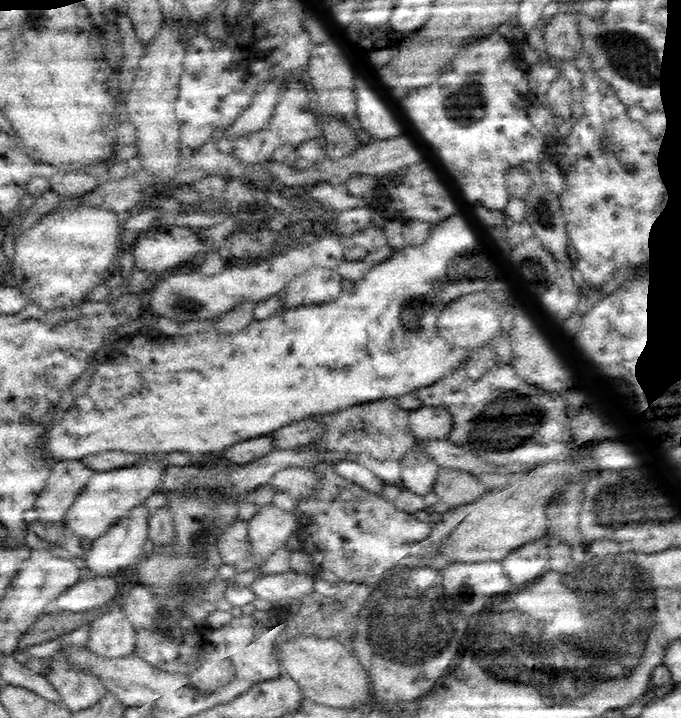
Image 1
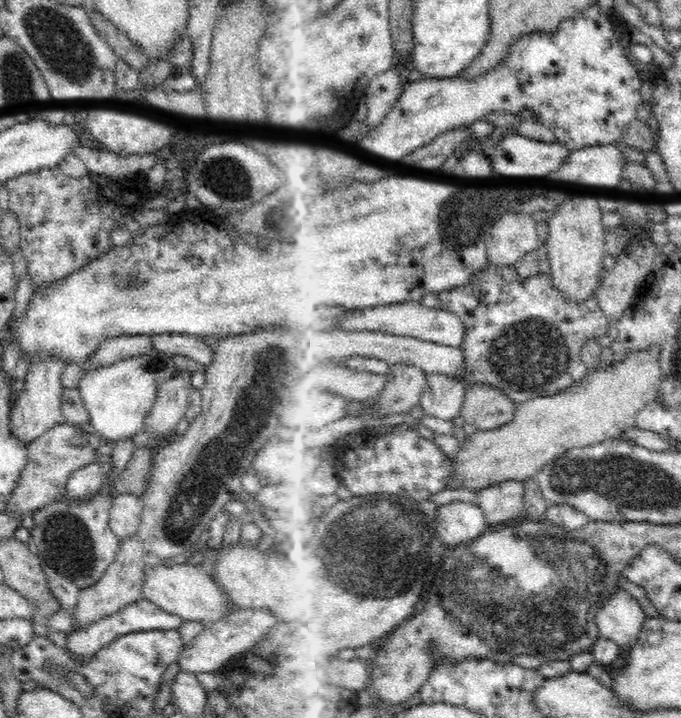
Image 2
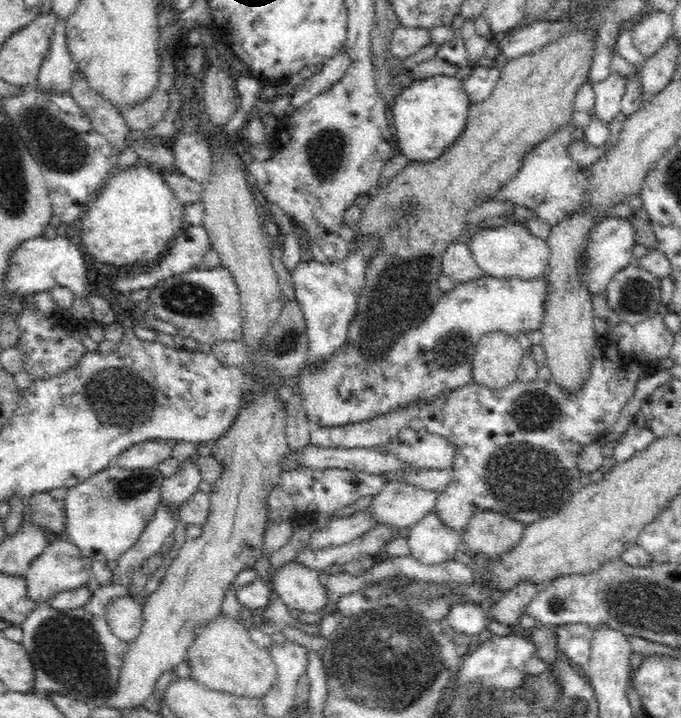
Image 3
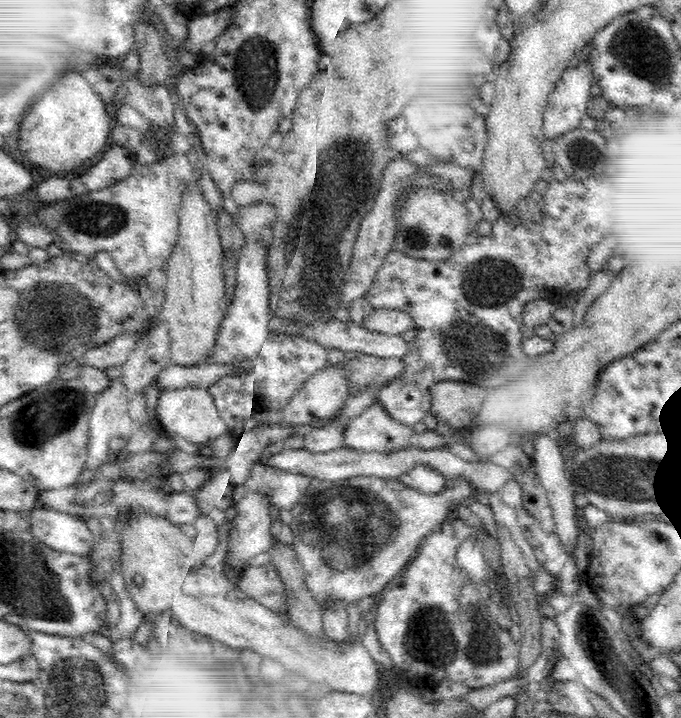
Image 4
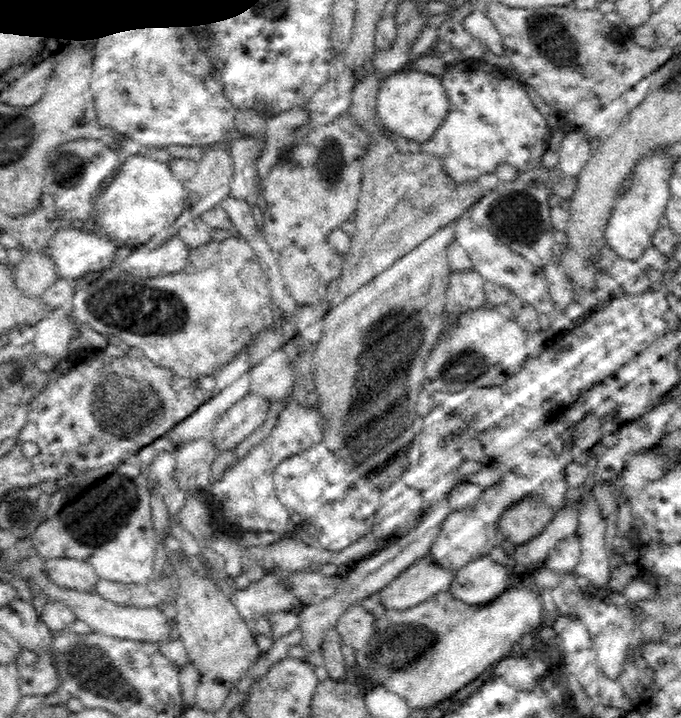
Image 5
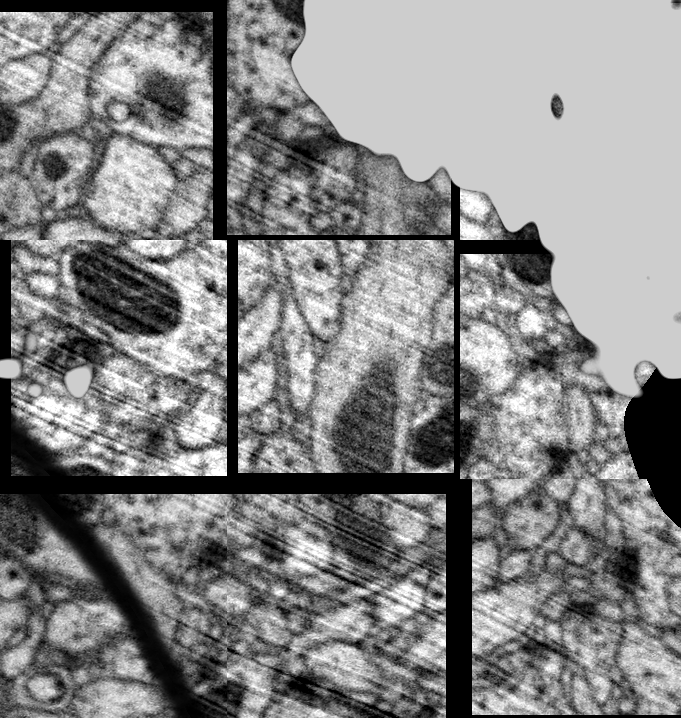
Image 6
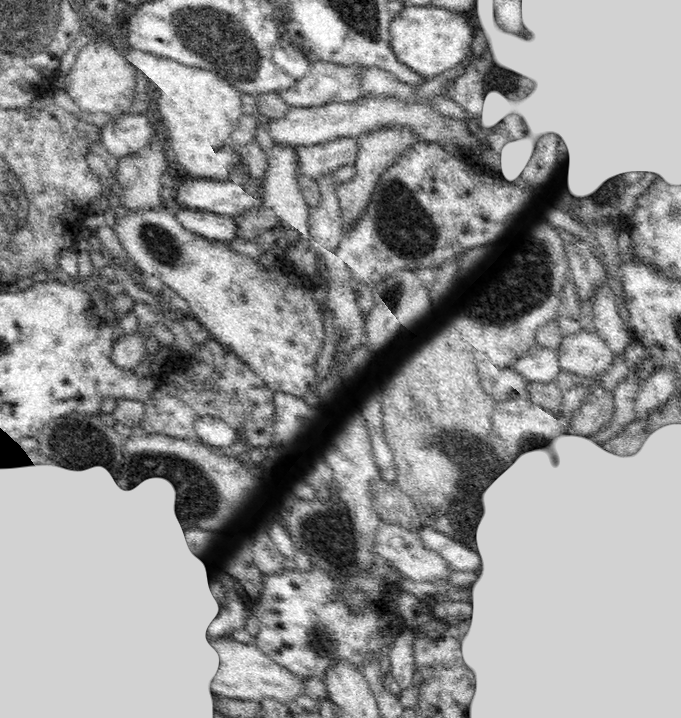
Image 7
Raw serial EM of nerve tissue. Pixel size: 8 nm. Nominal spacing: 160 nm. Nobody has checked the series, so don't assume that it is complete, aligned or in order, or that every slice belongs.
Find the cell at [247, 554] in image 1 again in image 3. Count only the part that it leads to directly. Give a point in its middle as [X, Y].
[299, 588]

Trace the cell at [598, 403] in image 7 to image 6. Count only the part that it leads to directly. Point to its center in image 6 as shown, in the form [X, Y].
[529, 521]

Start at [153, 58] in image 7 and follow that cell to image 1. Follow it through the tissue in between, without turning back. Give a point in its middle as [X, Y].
[59, 260]

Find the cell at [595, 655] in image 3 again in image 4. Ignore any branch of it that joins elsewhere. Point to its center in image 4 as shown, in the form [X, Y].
[549, 463]

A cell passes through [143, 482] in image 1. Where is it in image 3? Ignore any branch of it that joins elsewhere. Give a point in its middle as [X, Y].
[105, 516]

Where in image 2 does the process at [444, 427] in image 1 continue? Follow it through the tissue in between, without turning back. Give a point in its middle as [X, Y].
[436, 326]

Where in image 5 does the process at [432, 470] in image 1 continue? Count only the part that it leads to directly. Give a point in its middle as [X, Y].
[424, 580]

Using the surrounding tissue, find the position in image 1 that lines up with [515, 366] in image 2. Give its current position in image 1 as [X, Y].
[493, 441]

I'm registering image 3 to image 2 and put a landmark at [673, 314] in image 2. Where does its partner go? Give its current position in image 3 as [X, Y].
[668, 431]

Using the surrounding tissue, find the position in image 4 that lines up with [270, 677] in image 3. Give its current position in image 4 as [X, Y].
[226, 553]

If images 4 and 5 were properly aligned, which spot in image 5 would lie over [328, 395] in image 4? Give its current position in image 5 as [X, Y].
[387, 521]

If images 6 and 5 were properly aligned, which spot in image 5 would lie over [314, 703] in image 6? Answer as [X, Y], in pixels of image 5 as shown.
[366, 682]

